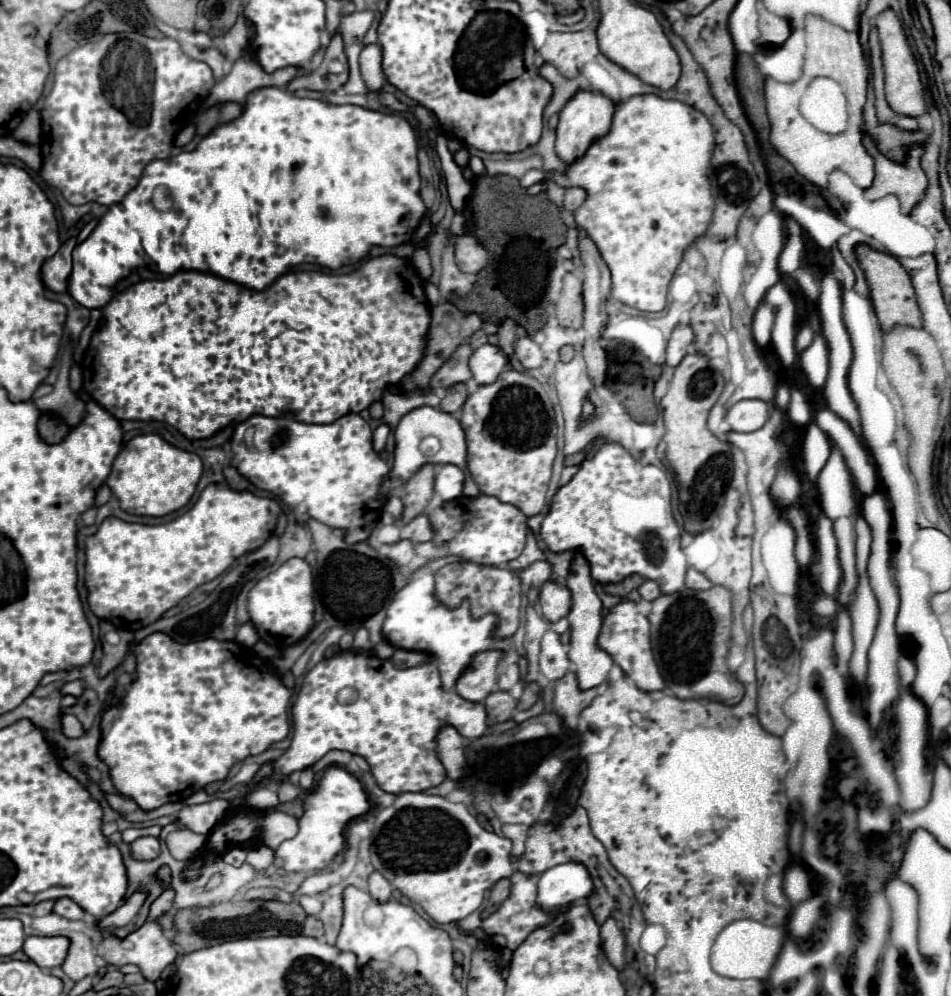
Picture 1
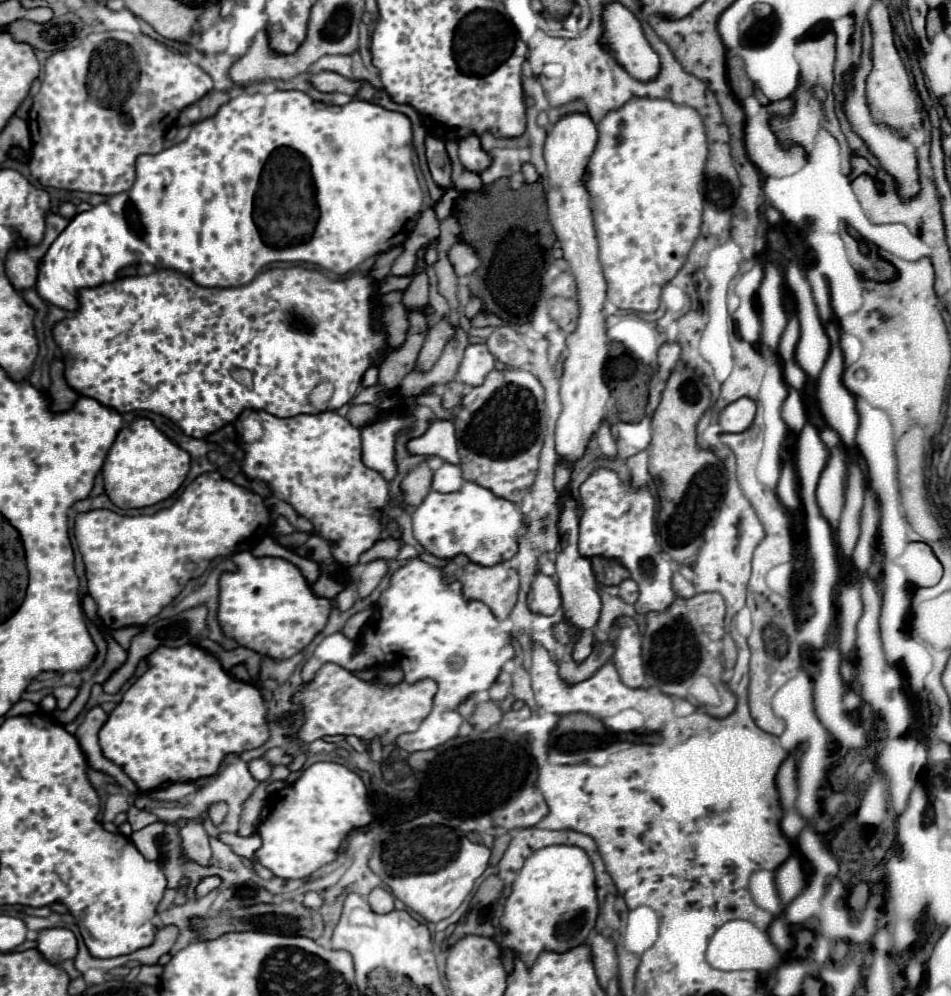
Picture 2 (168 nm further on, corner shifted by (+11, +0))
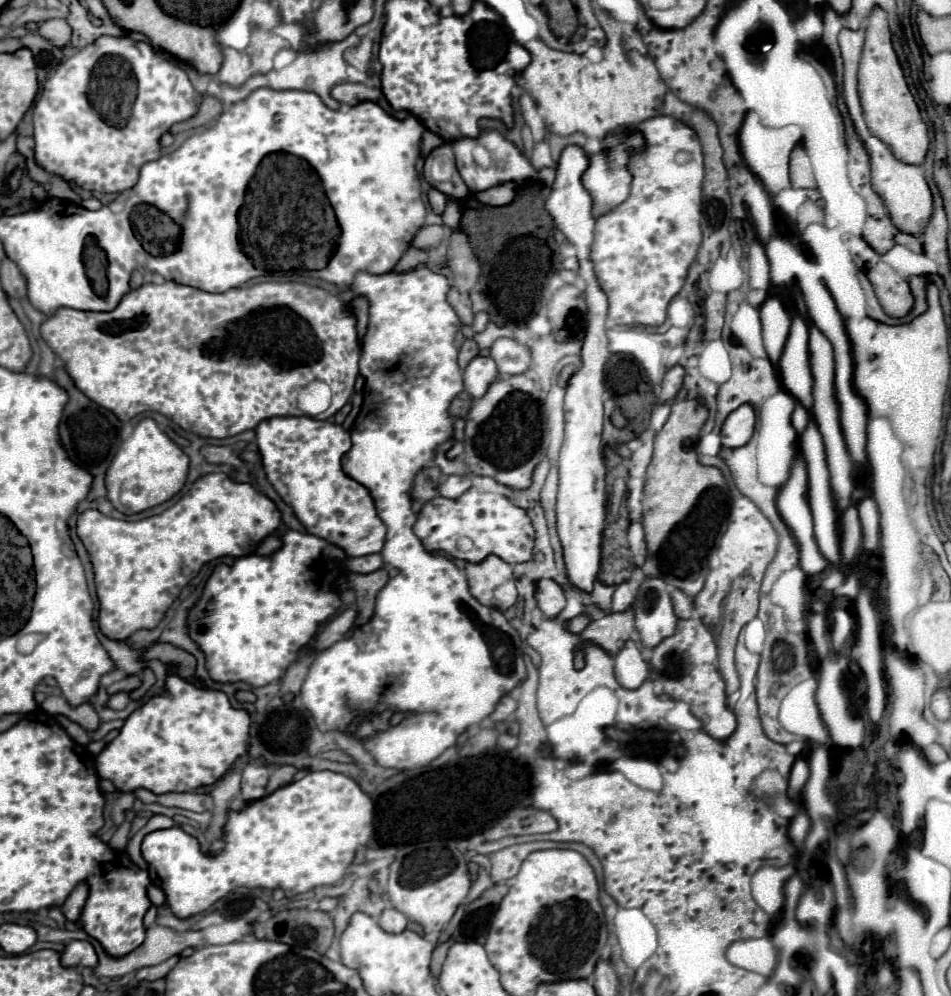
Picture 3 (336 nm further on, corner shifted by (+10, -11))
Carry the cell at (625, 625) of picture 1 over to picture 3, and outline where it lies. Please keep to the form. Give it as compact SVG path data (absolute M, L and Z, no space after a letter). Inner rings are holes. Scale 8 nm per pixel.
M627 640L625 646L615 654L615 676L617 682L629 690L639 688L647 680L647 662L633 640Z

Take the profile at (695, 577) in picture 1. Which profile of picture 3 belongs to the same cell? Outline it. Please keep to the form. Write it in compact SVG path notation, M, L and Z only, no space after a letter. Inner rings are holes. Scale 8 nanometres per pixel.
M673 590L671 600L673 600L673 610L677 618L693 618L693 598L691 596L685 596L683 592Z

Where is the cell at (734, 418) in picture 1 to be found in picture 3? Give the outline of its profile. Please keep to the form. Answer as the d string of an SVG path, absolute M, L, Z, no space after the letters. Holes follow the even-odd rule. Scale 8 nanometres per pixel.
M741 404L737 412L731 412L723 424L721 440L725 448L745 446L755 430L755 412L749 404Z

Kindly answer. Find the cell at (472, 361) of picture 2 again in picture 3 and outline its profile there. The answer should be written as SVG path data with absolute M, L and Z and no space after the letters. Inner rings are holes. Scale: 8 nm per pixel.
M477 356L463 372L463 386L473 398L481 398L487 388L497 380L497 366L491 358Z

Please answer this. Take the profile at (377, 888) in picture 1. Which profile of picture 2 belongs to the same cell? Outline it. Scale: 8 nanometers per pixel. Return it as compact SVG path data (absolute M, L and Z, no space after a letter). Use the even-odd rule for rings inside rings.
M382 885L372 889L372 893L368 895L368 903L370 903L372 911L376 911L376 913L388 913L394 909L394 899L392 899L390 891Z

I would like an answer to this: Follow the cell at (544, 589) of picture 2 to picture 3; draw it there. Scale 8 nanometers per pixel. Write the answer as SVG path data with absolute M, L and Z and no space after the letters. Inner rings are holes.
M539 580L537 582L537 590L535 590L535 598L539 602L541 612L547 618L557 618L559 612L565 608L565 594L563 588L555 582L555 580Z

